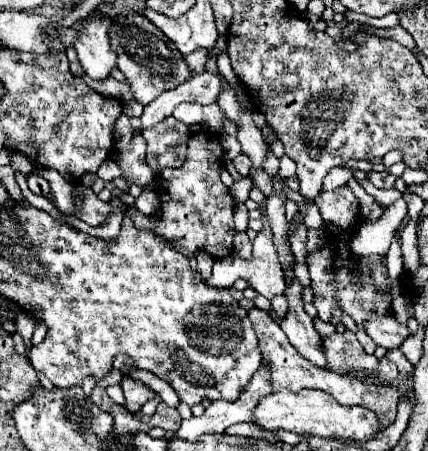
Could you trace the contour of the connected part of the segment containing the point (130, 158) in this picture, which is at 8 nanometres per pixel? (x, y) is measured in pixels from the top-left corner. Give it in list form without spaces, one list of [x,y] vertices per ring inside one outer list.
[[[132,138],[132,142],[126,146],[126,150],[120,150],[120,168],[124,172],[124,180],[130,184],[146,186],[152,182],[154,172],[150,170],[146,162],[146,140],[144,138]]]

